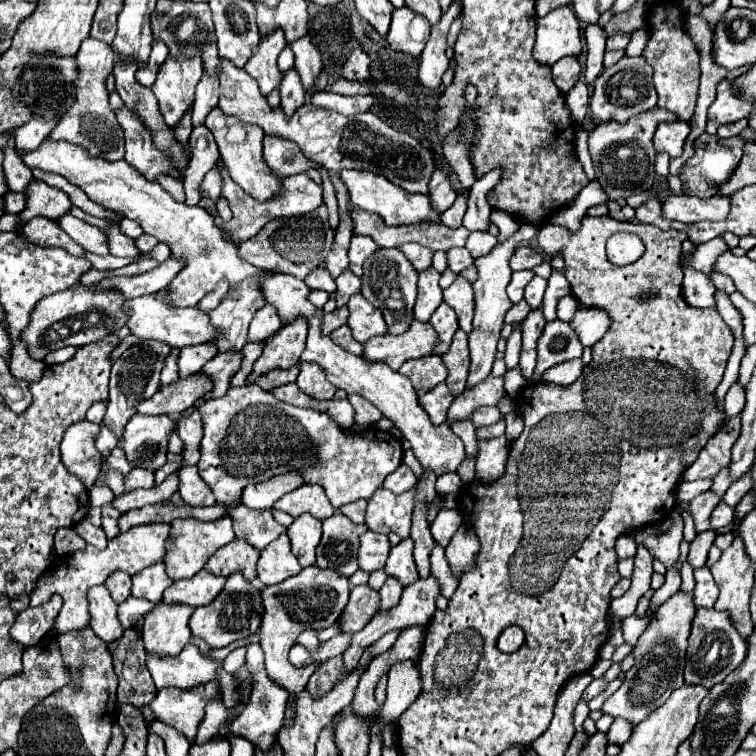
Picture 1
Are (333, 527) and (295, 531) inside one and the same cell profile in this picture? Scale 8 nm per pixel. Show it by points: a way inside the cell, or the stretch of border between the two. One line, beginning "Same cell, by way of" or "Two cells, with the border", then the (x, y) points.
Two cells, with the border (315, 566), (316, 549), (317, 546), (320, 544), (323, 533), (323, 520)

